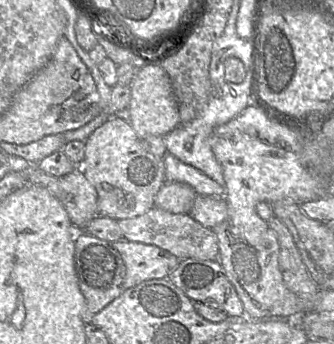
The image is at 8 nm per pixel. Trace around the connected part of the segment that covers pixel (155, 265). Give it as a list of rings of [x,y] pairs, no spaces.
[[[80,231],[74,237],[74,266],[86,302],[84,320],[89,322],[125,290],[147,280],[167,278],[179,263],[177,257],[155,245],[127,240],[105,241]]]

